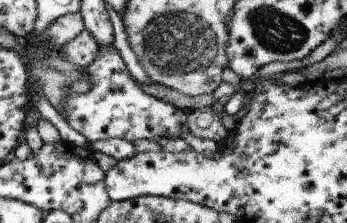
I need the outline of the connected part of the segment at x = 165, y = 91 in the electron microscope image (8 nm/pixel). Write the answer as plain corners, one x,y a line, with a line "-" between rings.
158,83
153,84
140,84
140,88
145,94
161,99
166,103
171,103
175,107
182,110
190,110
203,108
206,106
212,106
213,103
218,101
218,98
214,96
214,93
200,94
200,96
188,96
188,94
182,94
178,90
168,88
168,86
160,85

